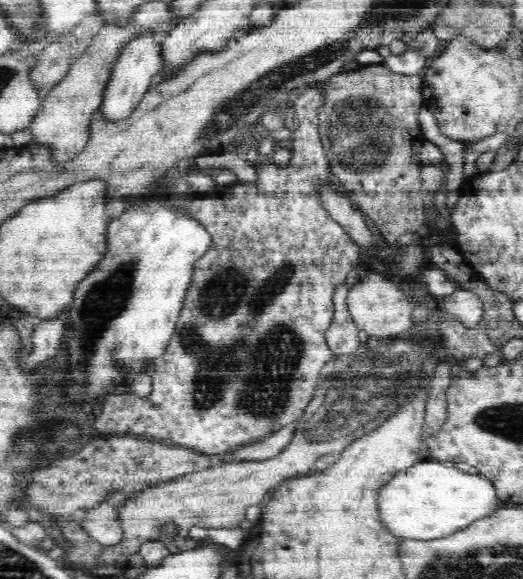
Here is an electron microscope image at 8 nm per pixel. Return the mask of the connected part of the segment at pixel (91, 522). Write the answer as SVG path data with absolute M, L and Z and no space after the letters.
M97 504L86 511L84 521L80 523L82 530L101 545L117 545L123 539L123 529L119 527L112 509L114 505Z

